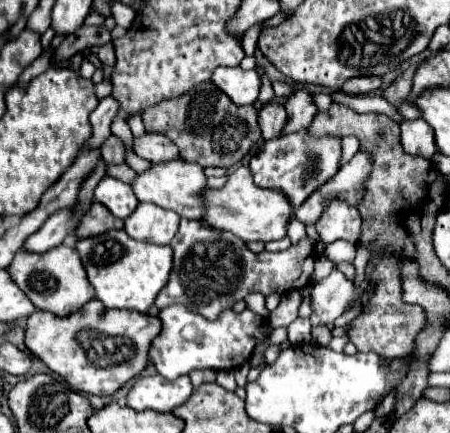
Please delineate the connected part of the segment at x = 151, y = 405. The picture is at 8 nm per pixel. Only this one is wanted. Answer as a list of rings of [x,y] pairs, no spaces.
[[[162,375],[136,377],[126,401],[132,409],[154,409],[170,413],[192,395],[190,377],[178,377],[178,381],[166,381]]]

